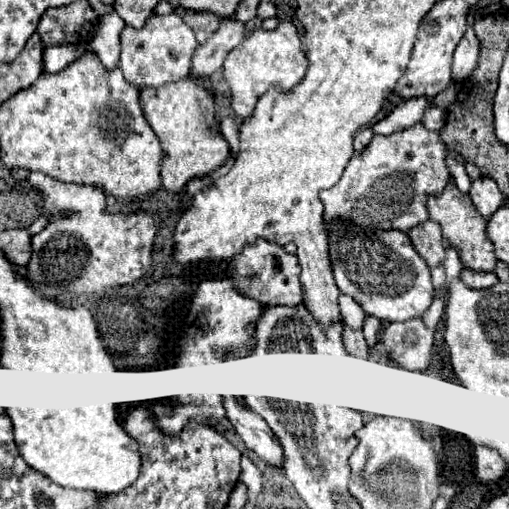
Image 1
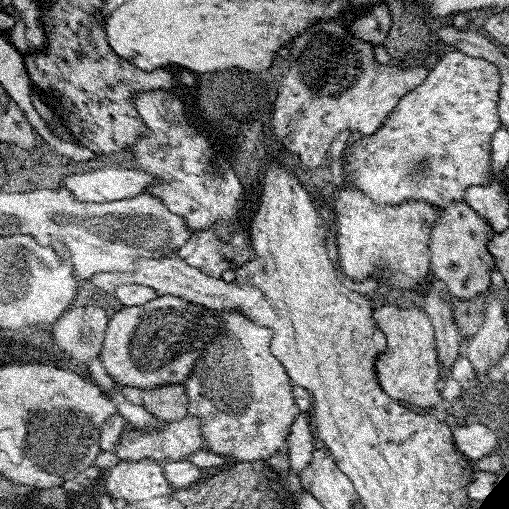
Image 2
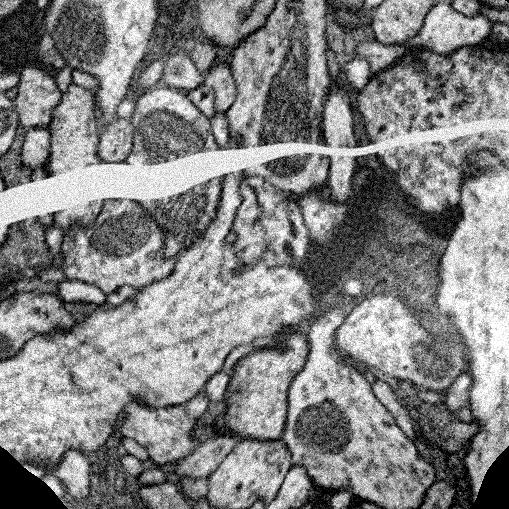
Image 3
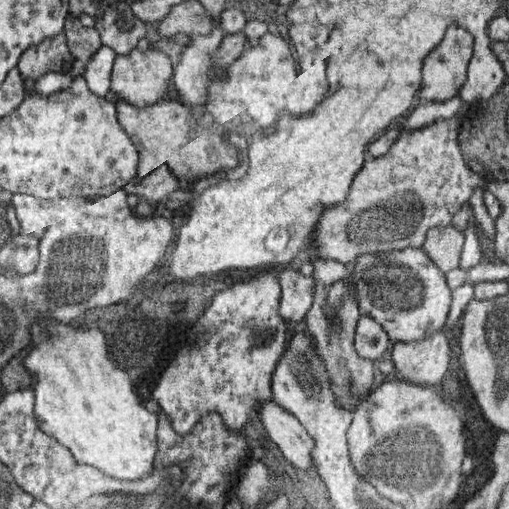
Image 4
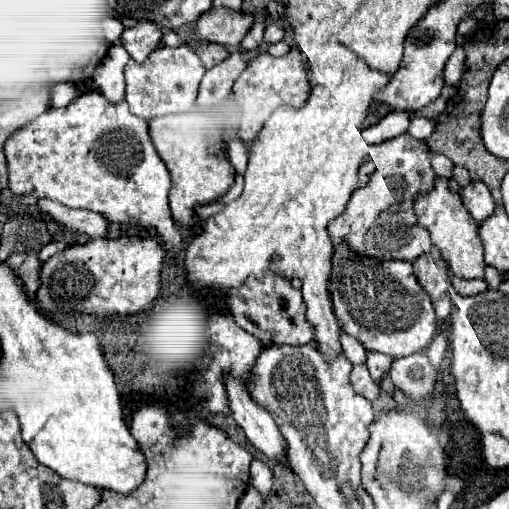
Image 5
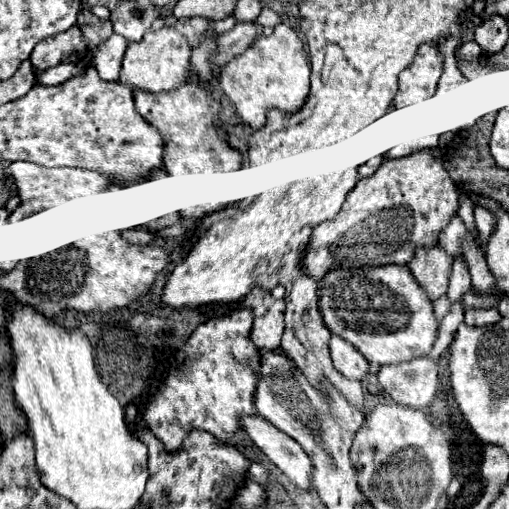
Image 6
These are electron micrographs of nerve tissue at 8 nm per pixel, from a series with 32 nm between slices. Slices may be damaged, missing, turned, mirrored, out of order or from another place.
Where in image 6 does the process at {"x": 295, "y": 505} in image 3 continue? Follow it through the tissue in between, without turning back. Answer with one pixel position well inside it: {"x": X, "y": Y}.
{"x": 108, "y": 57}

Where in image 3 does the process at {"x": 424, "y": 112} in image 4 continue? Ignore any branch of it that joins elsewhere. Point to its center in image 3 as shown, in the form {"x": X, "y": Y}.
{"x": 70, "y": 290}

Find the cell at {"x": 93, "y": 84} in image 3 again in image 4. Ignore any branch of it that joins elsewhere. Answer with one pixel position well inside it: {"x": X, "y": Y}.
{"x": 488, "y": 290}

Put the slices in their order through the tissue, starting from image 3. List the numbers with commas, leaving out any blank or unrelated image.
3, 5, 1, 2, 6, 4

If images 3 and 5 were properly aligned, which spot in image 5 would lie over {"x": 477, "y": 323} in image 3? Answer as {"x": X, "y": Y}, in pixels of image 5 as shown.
{"x": 50, "y": 338}

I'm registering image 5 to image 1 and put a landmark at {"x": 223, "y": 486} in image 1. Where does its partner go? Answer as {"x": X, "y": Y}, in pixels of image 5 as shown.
{"x": 231, "y": 493}

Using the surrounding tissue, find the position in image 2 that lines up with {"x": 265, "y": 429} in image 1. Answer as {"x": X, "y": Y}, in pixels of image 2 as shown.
{"x": 118, "y": 195}

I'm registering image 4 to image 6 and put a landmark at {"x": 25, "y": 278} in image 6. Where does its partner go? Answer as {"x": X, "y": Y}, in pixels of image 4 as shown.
{"x": 46, "y": 281}

